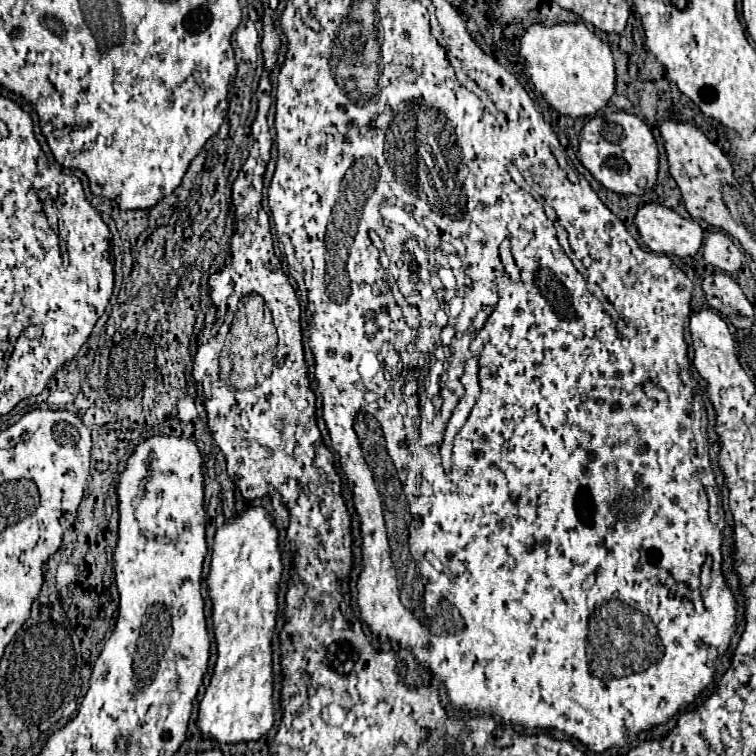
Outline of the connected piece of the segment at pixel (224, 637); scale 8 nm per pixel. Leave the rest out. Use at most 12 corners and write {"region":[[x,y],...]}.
{"region":[[265,508],[215,534],[199,730],[273,726],[281,552]]}

